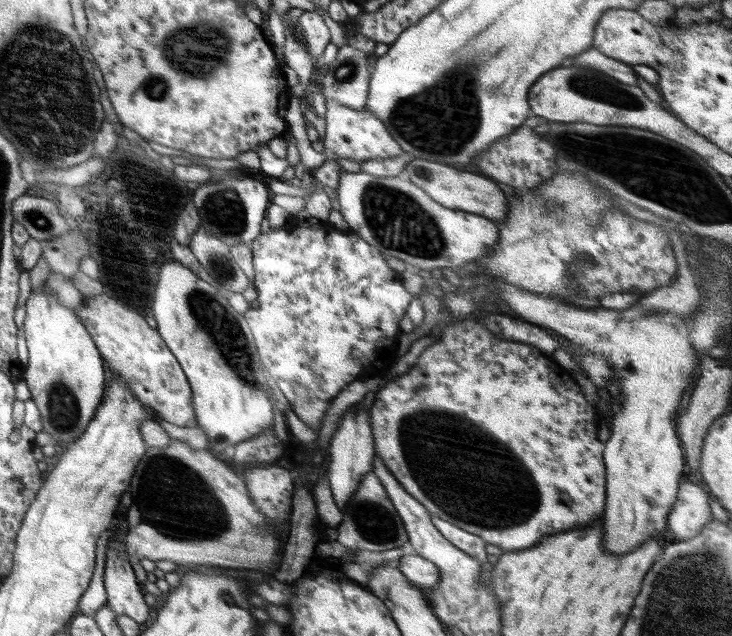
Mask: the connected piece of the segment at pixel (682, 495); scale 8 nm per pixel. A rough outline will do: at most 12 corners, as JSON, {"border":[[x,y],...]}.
{"border":[[680,482],[667,516],[676,540],[690,540],[711,520],[710,494]]}

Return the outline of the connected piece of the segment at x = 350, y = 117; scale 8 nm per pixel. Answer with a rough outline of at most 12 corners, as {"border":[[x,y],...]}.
{"border":[[325,102],[327,158],[312,177],[337,191],[339,160],[399,157],[384,123]]}

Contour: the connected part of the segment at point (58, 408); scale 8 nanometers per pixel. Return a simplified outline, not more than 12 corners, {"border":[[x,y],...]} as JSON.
{"border":[[46,287],[26,301],[22,372],[61,451],[102,401],[100,351]]}

